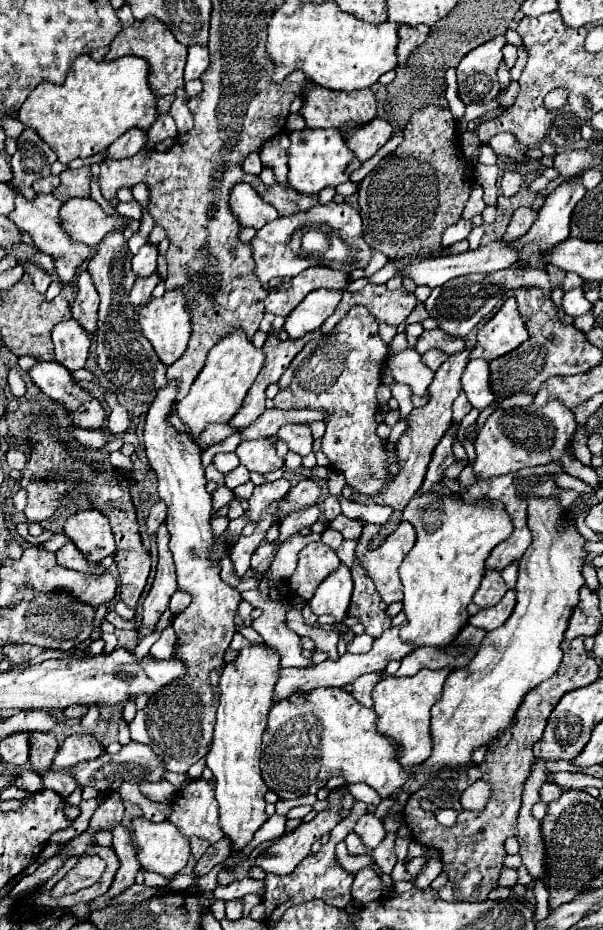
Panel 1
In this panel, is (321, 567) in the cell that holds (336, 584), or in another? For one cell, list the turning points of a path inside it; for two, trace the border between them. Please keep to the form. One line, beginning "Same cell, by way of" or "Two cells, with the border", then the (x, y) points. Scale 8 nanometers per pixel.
Two cells, with the border (309, 600), (311, 600), (319, 585), (332, 574), (335, 574), (335, 571), (338, 571), (342, 564)

